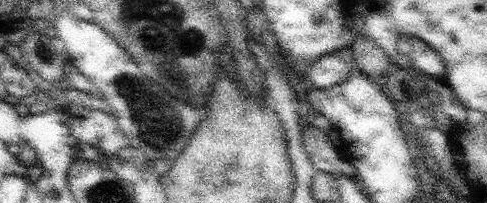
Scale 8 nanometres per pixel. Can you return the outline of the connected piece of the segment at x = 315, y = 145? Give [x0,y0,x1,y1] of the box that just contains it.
[302,120,345,177]

